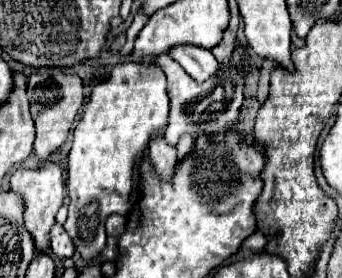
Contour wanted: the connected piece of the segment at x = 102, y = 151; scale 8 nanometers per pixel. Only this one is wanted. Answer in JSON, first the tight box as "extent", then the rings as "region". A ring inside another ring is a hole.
{"extent":[65,62,169,262],"region":[[[121,62],[115,64],[113,70],[99,84],[93,86],[89,94],[89,102],[83,108],[81,120],[73,130],[73,146],[69,152],[69,178],[67,178],[67,196],[69,196],[69,216],[65,222],[65,230],[75,242],[75,250],[81,254],[85,262],[99,258],[105,248],[105,220],[111,214],[123,214],[131,210],[131,188],[133,188],[133,170],[137,158],[141,158],[149,146],[149,142],[161,134],[167,126],[169,114],[169,98],[165,92],[165,74],[159,66],[141,64],[141,62]]]}

